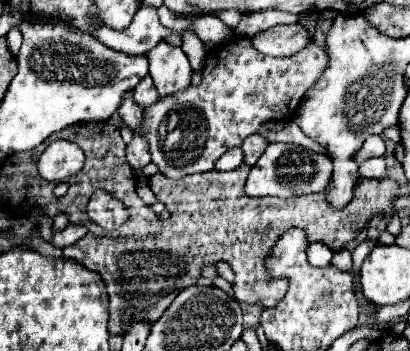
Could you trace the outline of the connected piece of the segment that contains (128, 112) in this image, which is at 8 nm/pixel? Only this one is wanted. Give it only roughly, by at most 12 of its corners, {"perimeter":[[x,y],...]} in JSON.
{"perimeter":[[133,90],[125,92],[117,114],[133,132],[139,128],[143,108]]}

